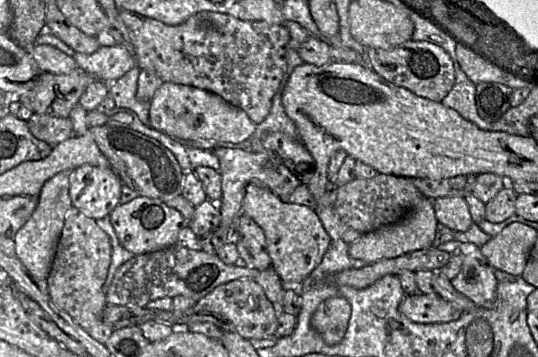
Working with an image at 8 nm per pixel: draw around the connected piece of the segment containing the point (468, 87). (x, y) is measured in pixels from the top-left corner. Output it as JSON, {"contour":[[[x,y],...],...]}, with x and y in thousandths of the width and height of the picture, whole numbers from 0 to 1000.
{"contour":[[[870,221],[857,232],[846,232],[820,289],[851,314],[862,333],[883,347],[888,359],[913,367],[916,347],[896,333],[887,314],[883,261],[885,238]]]}

